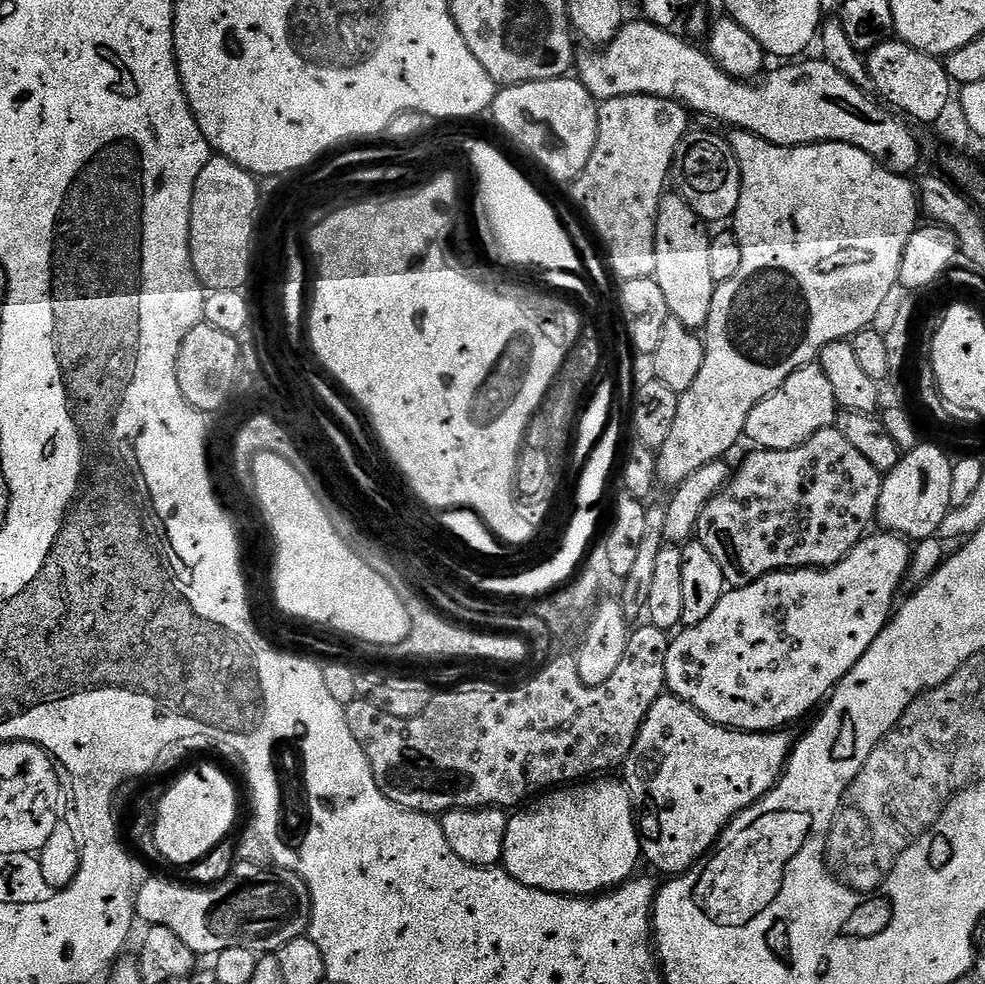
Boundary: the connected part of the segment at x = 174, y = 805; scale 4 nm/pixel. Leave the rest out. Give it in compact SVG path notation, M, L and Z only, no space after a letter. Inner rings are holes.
M212 764L192 768L185 776L180 776L168 788L165 796L159 797L156 805L156 851L172 864L192 864L212 852L228 836L228 831L236 824L236 788L228 781L228 776Z

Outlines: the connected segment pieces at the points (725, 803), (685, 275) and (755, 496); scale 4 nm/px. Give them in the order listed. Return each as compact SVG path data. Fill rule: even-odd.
M665 694L658 697L654 702L654 706L650 706L650 714L646 714L638 738L630 750L628 759L622 765L622 773L624 772L622 782L627 786L632 799L632 807L636 814L636 831L640 833L640 851L643 859L645 861L649 860L657 868L657 870L655 869L657 873L668 872L664 874L669 877L678 876L681 872L688 871L689 868L697 867L707 857L708 853L715 848L716 841L724 833L724 827L739 812L749 808L755 800L762 799L771 788L776 787L781 774L784 773L784 765L788 763L788 755L792 752L794 740L793 737L788 737L788 734L784 730L775 732L736 732L734 729L724 728L720 724L711 724L701 712L694 710L685 700L679 700L677 696Z
M668 194L661 199L656 219L656 275L662 286L669 316L678 318L682 326L693 330L703 329L708 322L710 302L714 302L716 283L710 278L709 225L679 194Z
M835 426L818 430L818 434L814 434L814 438L802 442L802 446L798 446L794 450L766 450L765 448L752 450L752 453L741 462L740 469L737 472L735 469L731 473L730 479L722 491L714 494L714 498L710 498L710 502L702 510L702 514L698 514L695 539L700 540L702 546L706 546L706 550L710 550L711 556L718 561L718 566L722 566L725 585L732 588L750 586L755 580L766 574L786 572L789 568L829 568L842 562L842 558L846 558L850 554L850 550L854 550L854 546L858 546L858 542L864 539L866 533L871 529L868 527L873 527L881 479L882 473L874 466L870 466L870 462L866 462L865 456L858 454L858 449L851 442L846 442L846 438L842 438L842 434Z

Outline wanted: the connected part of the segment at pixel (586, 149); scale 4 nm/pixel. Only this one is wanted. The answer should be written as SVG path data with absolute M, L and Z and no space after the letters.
M576 78L539 80L525 84L509 84L501 87L490 109L490 116L509 136L509 141L530 150L533 161L553 181L577 180L594 154L594 142L598 138L598 102Z

